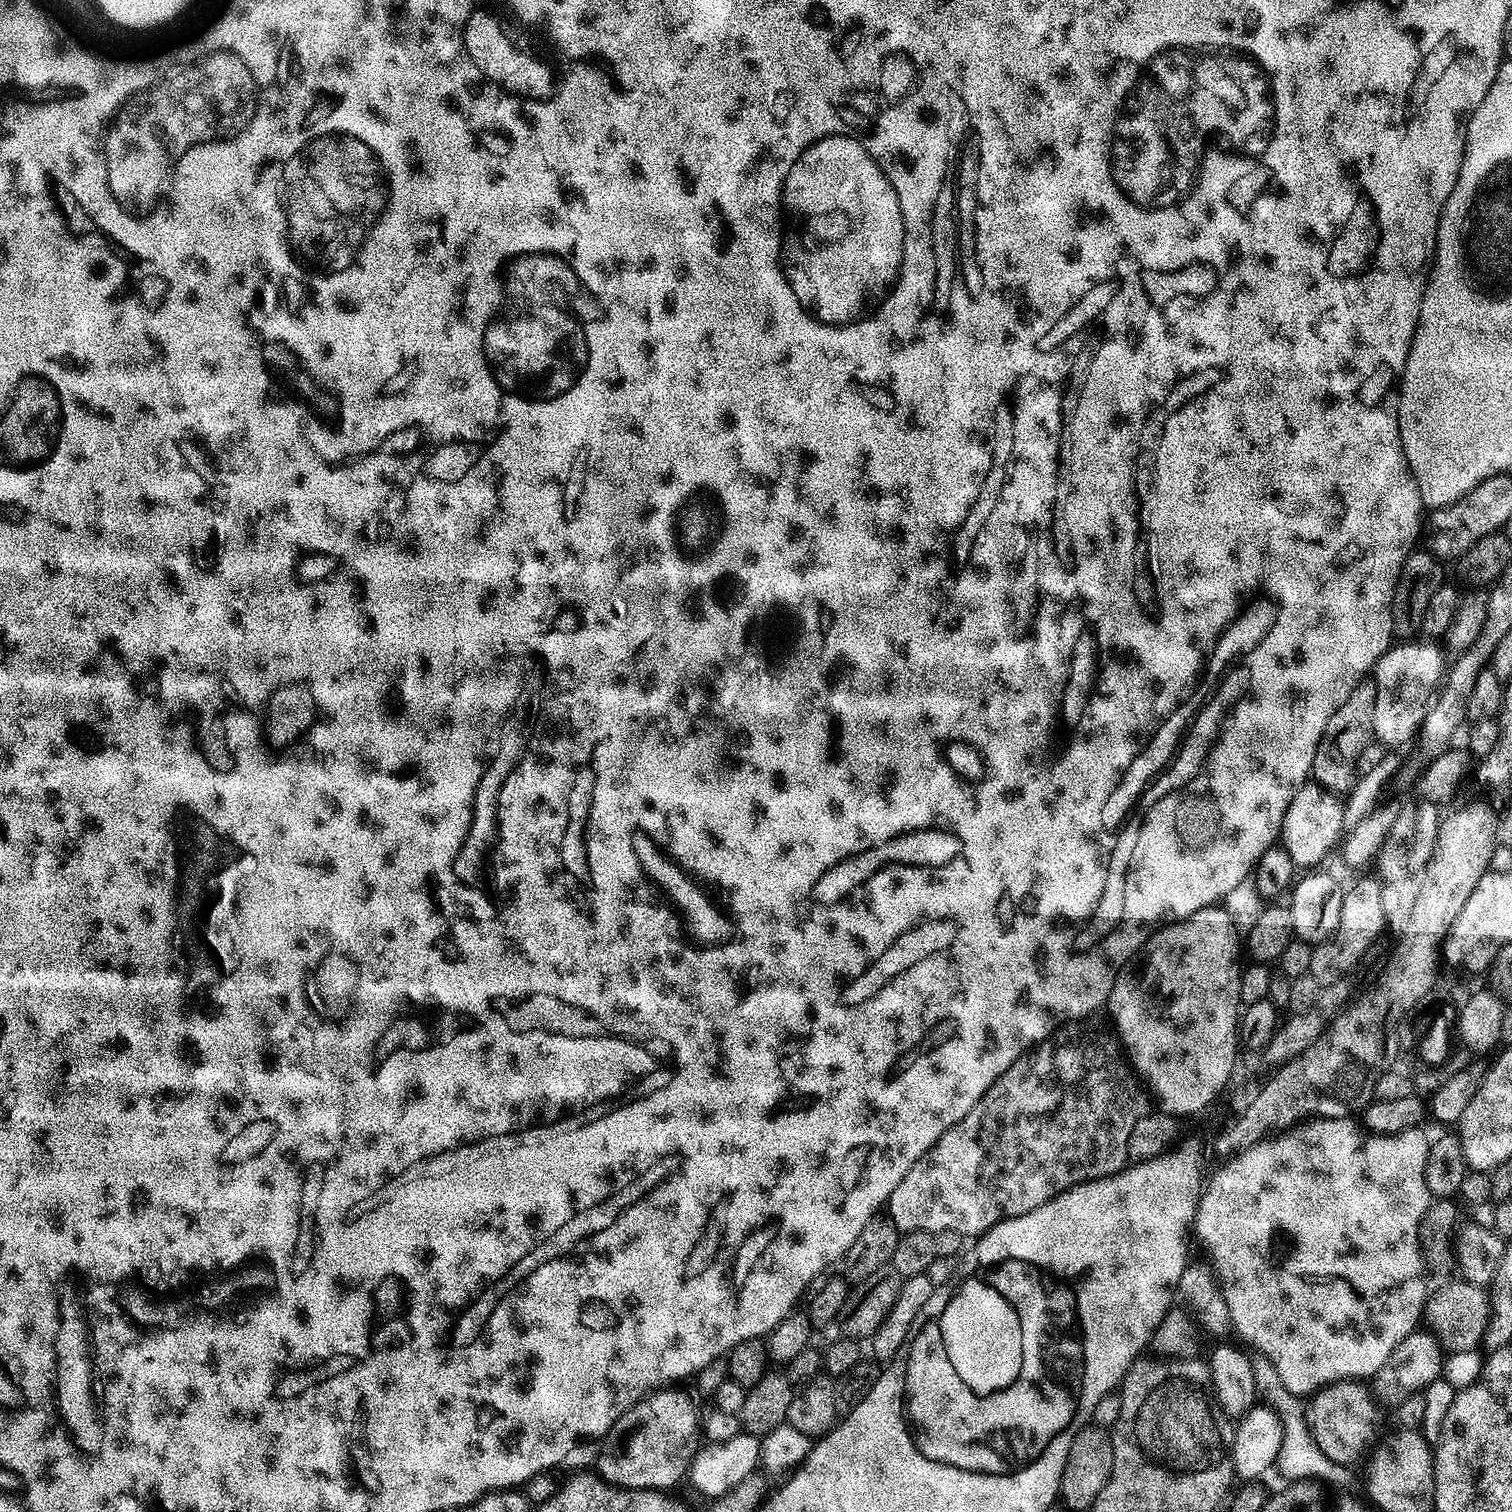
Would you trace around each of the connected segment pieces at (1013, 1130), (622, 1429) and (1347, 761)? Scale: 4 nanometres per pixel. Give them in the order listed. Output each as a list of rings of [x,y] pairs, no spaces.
[[[1085,1018],[1061,1024],[1048,1039],[1025,1052],[978,1098],[966,1118],[950,1126],[929,1152],[906,1170],[906,1178],[894,1186],[886,1205],[887,1219],[897,1232],[958,1230],[965,1238],[979,1238],[1003,1220],[1030,1214],[1074,1186],[1113,1176],[1125,1168],[1130,1133],[1138,1118],[1150,1111],[1149,1093],[1134,1075],[1119,1039],[1092,1022]]]
[[[660,1389],[651,1393],[618,1418],[596,1462],[599,1479],[617,1488],[656,1491],[670,1490],[683,1476],[685,1479],[698,1451],[700,1416],[697,1416],[689,1396],[678,1389]]]
[[[1365,678],[1362,682],[1358,682],[1358,686],[1354,686],[1354,690],[1350,690],[1350,698],[1346,698],[1346,702],[1342,702],[1342,706],[1338,706],[1338,710],[1334,710],[1330,722],[1326,722],[1322,742],[1318,742],[1318,750],[1314,754],[1311,779],[1315,783],[1321,784],[1327,792],[1348,794],[1357,787],[1356,767],[1361,767],[1363,751],[1366,750],[1368,744],[1373,743],[1376,735],[1374,730],[1374,704],[1375,682],[1372,678]]]

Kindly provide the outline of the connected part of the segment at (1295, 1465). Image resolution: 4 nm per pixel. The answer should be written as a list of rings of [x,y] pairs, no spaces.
[[[1256,1354],[1252,1356],[1252,1365],[1254,1366],[1254,1378],[1256,1382],[1256,1391],[1261,1397],[1264,1396],[1269,1405],[1275,1408],[1276,1413],[1280,1415],[1280,1421],[1284,1427],[1282,1434],[1282,1446],[1276,1459],[1278,1468],[1281,1468],[1290,1478],[1309,1478],[1311,1481],[1320,1481],[1318,1478],[1325,1480],[1328,1484],[1337,1484],[1338,1487],[1344,1488],[1352,1480],[1353,1469],[1345,1464],[1330,1462],[1322,1450],[1318,1450],[1318,1442],[1308,1429],[1308,1417],[1306,1415],[1306,1404],[1301,1397],[1295,1396],[1286,1386],[1282,1386],[1282,1378],[1278,1378],[1278,1370],[1270,1358]]]

